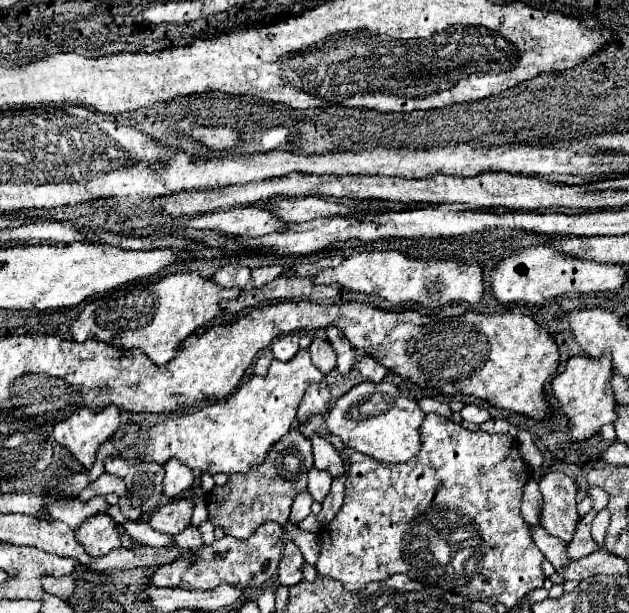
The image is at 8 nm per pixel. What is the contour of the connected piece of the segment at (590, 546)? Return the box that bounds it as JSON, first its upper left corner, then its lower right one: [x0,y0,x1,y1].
[567,509,597,559]

